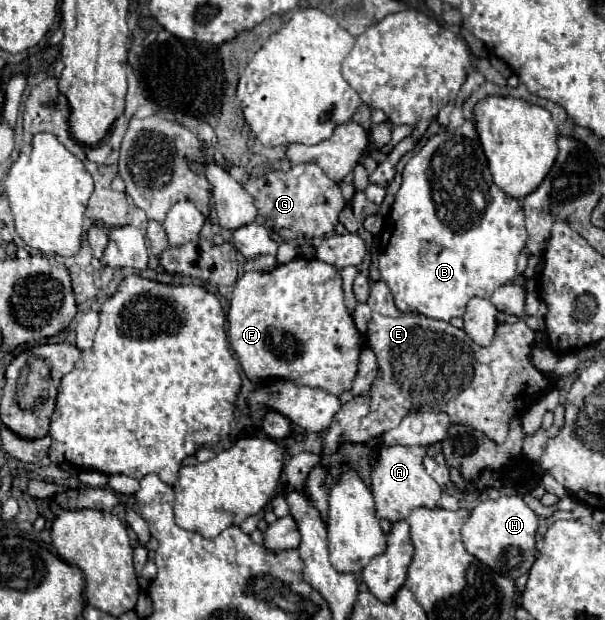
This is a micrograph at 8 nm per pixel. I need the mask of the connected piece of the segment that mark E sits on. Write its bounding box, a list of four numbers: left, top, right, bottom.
[281,281,551,489]

